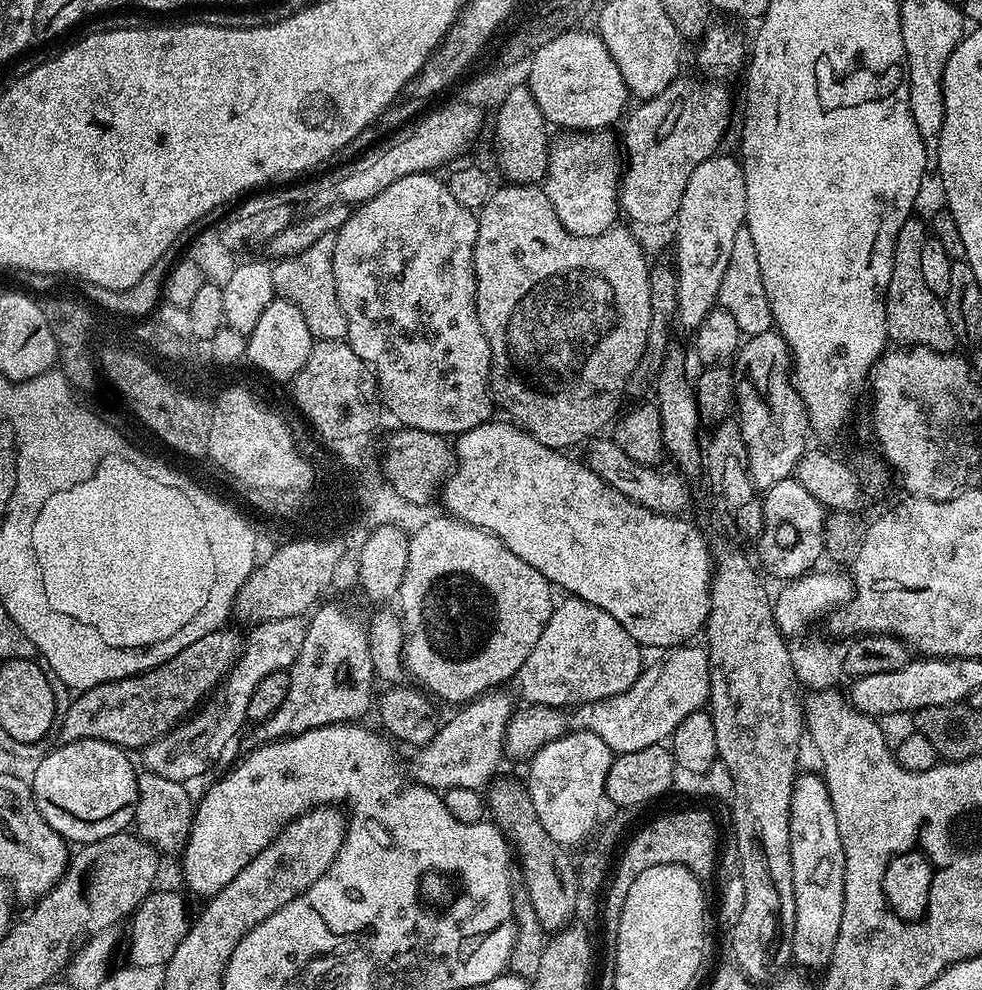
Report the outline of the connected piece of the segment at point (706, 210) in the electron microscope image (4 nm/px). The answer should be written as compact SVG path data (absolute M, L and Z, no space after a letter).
M717 154L706 158L698 166L694 166L694 174L686 182L686 190L682 190L682 202L676 211L674 227L676 227L676 260L674 267L677 274L677 310L675 319L678 324L689 330L699 328L703 320L717 303L722 274L726 274L730 254L734 250L734 238L738 238L738 230L745 227L746 214L746 182L743 167L735 155Z

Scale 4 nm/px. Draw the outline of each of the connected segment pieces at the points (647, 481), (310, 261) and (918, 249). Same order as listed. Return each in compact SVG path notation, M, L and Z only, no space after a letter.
M593 439L587 445L589 448L586 463L594 470L594 474L598 474L598 478L602 478L614 490L618 490L618 494L630 498L636 504L641 504L643 508L649 508L651 512L683 513L680 511L688 504L688 488L684 485L686 480L683 475L663 476L662 473L656 472L660 470L653 465L634 462L634 458L630 458L616 445L615 439L604 439Z
M335 235L323 236L308 250L302 250L297 256L277 259L272 264L272 281L277 297L302 310L302 318L306 318L306 326L310 326L313 341L344 340L348 335L346 314L342 314L334 286L335 241Z
M909 218L905 222L902 230L898 230L898 238L894 242L894 262L890 270L888 292L884 295L888 338L896 346L952 352L958 341L950 326L943 299L936 296L934 290L930 290L930 286L926 286L926 281L922 279L922 246L930 239L930 232L924 220L916 219Z

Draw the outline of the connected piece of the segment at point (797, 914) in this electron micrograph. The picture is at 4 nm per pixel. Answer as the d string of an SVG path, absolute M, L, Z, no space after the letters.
M797 775L790 798L790 870L794 882L794 934L792 935L792 958L801 969L827 969L832 960L834 942L838 942L838 930L842 927L842 906L844 905L844 871L846 858L842 838L838 834L838 822L834 806L830 802L828 788L823 775Z

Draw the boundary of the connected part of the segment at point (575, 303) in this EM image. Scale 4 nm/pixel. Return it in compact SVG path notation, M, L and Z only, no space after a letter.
M511 182L497 187L493 191L490 202L479 209L476 225L478 238L474 246L474 270L476 271L476 309L478 322L482 322L482 334L486 334L486 342L490 346L492 374L490 392L497 405L501 404L509 412L511 419L519 427L525 429L542 446L550 446L557 450L572 450L575 444L583 445L593 438L599 437L604 427L611 425L621 411L620 398L627 379L633 373L639 358L646 347L647 330L651 318L651 292L648 281L650 260L647 260L646 249L638 239L637 233L628 228L614 226L597 236L585 234L575 236L564 229L565 221L554 210L547 191L534 184L513 184Z

